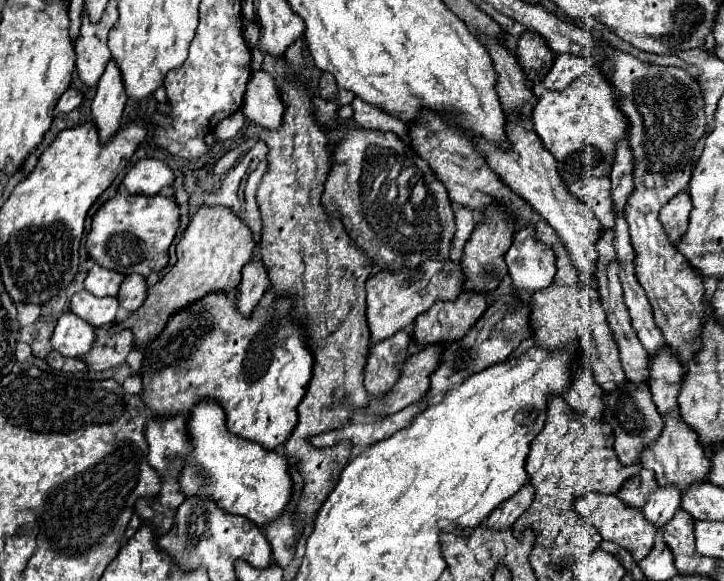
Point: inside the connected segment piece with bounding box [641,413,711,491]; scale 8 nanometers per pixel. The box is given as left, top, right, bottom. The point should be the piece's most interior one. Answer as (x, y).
(676, 457)

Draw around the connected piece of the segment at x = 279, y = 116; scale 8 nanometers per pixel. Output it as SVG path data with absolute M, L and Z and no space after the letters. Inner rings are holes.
M265 71L251 73L241 111L245 113L247 119L251 119L253 123L267 131L279 129L279 125L283 123L285 107L277 93L275 81L269 73Z

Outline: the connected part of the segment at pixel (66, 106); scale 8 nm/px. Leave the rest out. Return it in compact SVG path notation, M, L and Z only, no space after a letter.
M67 89L67 91L61 95L59 103L57 103L57 111L59 111L59 113L69 113L69 111L73 111L75 107L79 107L79 103L81 103L81 93L79 93L77 89Z

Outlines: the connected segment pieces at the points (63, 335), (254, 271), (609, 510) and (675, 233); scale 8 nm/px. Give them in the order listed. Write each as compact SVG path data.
M63 313L51 337L53 349L65 357L83 357L93 347L93 341L95 329L75 313Z
M261 259L249 261L243 267L243 279L237 289L239 291L239 299L237 299L239 311L249 315L269 287L271 287L271 279L269 279L269 273L263 261Z
M591 491L591 493L585 493L583 497L575 499L575 511L579 513L579 517L585 523L597 527L597 531L601 533L603 539L611 539L619 547L627 549L637 563L649 555L657 533L655 533L655 529L651 529L651 521L643 519L641 509L631 509L629 505L623 505L623 501L619 501L617 495L605 495L605 493Z
M681 191L677 197L673 197L659 213L659 221L663 225L663 229L667 231L669 241L675 245L679 241L679 237L687 231L687 223L689 223L689 213L691 213L693 205L691 205L691 197L689 193Z

